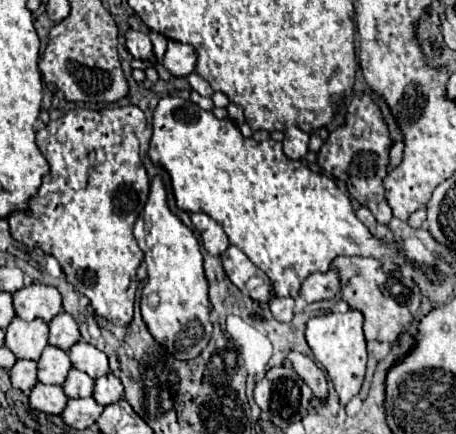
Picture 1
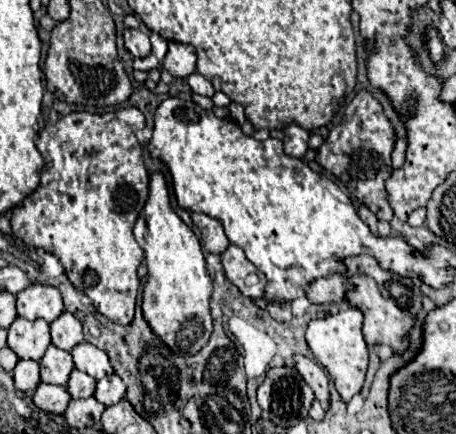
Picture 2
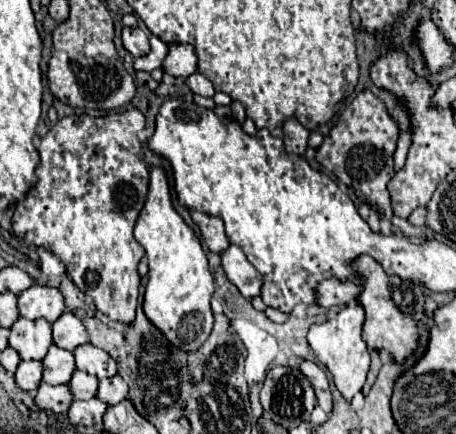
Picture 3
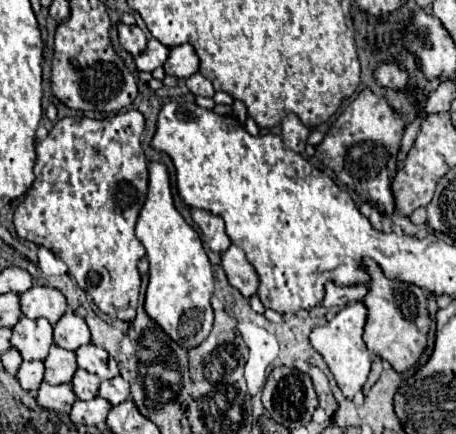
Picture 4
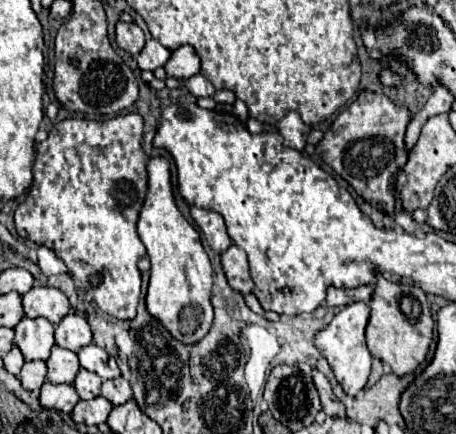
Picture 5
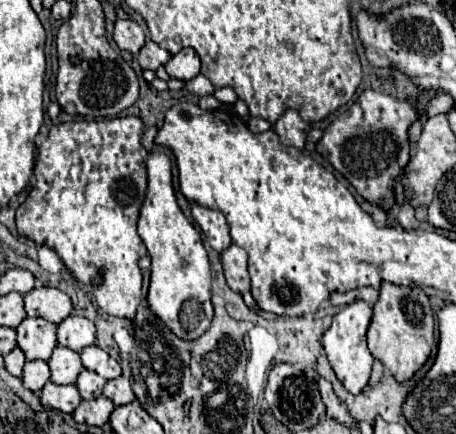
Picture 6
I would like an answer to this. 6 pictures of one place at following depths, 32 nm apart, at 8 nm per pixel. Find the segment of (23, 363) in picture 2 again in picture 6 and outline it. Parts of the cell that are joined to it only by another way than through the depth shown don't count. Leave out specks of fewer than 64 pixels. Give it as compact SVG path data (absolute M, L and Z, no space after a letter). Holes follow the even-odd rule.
M44 360L26 362L22 370L22 382L24 382L24 388L38 394L42 386L48 382L48 364Z

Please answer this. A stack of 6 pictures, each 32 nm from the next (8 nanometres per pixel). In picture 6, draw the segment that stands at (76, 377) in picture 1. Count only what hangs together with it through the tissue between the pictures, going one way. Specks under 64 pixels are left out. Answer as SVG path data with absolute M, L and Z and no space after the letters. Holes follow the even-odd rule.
M82 370L76 380L76 388L78 388L82 400L98 398L102 394L104 384L106 384L106 380L102 376L96 376L96 372L88 372L88 370Z

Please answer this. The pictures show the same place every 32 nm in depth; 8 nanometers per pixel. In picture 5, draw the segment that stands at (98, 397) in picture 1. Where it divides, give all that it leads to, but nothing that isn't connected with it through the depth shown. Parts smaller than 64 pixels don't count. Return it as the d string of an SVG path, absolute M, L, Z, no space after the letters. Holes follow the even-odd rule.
M122 376L120 378L114 378L114 380L106 380L100 388L100 396L104 396L106 400L110 400L114 406L118 404L124 404L132 398L132 388L130 388L130 382L124 380Z

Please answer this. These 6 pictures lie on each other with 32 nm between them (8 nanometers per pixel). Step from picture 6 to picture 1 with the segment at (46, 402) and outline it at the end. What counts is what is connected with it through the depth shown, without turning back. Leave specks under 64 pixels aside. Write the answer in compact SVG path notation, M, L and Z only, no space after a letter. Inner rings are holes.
M36 384L28 396L28 404L34 410L46 412L46 414L60 414L64 410L64 404L68 398L64 396L62 386L46 386L46 384Z

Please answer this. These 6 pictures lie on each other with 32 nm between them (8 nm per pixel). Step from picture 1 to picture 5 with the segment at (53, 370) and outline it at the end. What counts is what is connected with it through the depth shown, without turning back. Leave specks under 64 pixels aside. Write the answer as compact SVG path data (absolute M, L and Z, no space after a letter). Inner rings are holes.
M60 346L52 348L50 358L46 360L46 366L48 366L46 380L52 384L72 384L72 380L76 378L76 372L80 370L76 354Z

